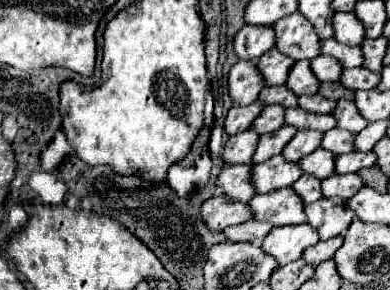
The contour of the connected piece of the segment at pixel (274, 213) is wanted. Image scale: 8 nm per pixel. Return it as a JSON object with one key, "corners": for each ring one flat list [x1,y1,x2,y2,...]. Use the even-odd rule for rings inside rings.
{"corners":[[293,188,273,190,269,194,255,194,249,202,255,212,255,220,271,222,273,226,287,226,287,224,305,224,303,200]]}

